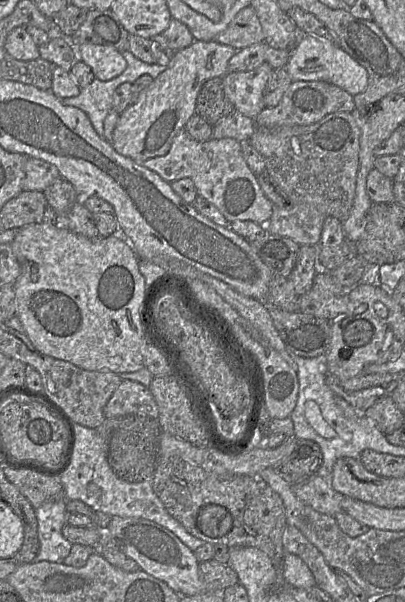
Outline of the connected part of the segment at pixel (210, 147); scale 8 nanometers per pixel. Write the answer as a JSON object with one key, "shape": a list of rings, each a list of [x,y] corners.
{"shape":[[[184,127],[174,137],[166,155],[150,158],[140,164],[156,172],[168,183],[183,178],[191,179],[195,184],[198,195],[217,207],[229,223],[248,220],[265,226],[272,215],[273,203],[265,196],[259,185],[257,176],[248,167],[242,153],[241,142],[233,138],[211,138],[200,142],[191,138]]]}

